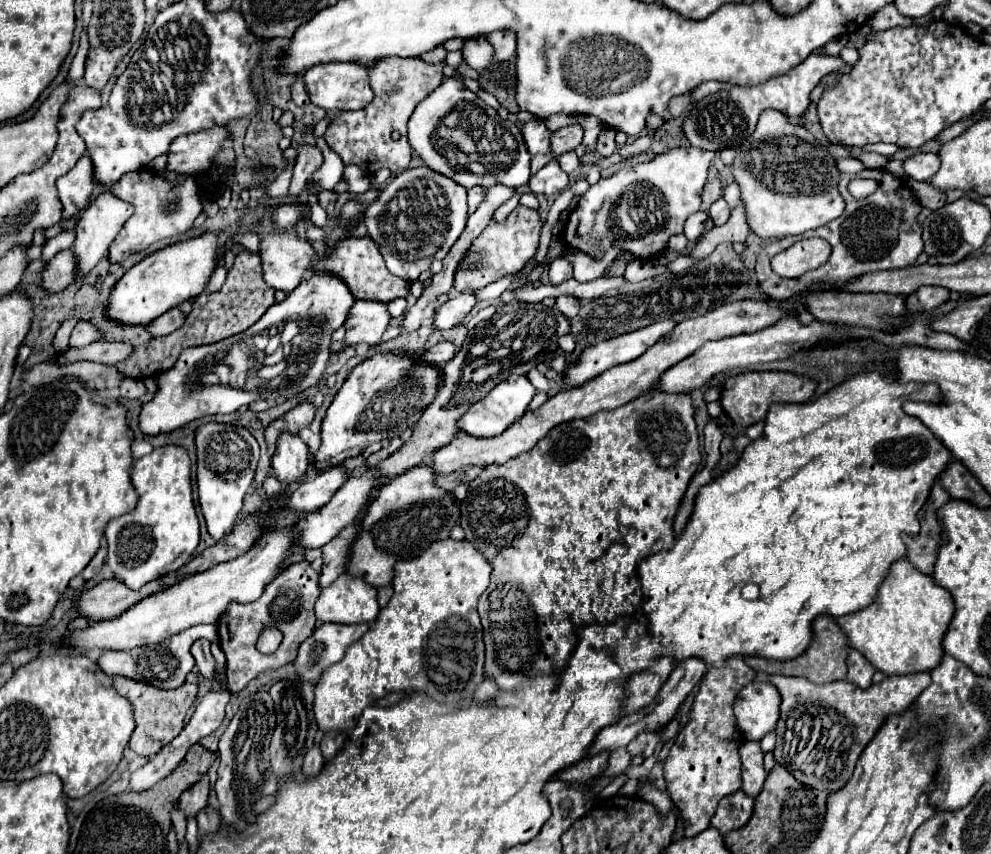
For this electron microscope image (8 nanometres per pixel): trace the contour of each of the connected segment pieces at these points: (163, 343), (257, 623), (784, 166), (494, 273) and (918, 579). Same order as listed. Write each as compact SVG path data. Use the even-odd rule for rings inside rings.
M249 249L241 251L235 257L235 265L233 265L233 269L229 269L227 281L223 283L221 291L209 293L209 289L205 289L199 297L195 297L193 311L187 315L187 321L181 329L177 329L165 337L155 337L147 345L137 345L135 353L125 363L119 363L117 369L123 375L133 377L133 379L151 377L151 375L171 369L177 363L177 357L181 355L181 351L187 347L211 345L211 343L223 341L227 337L233 337L241 331L249 329L253 323L257 323L261 319L265 309L269 309L269 305L275 303L275 297L273 297L275 289L269 289L269 285L265 285L261 263L263 261L257 253L253 253Z
M295 563L287 571L281 573L281 579L273 581L267 585L265 593L253 601L253 603L233 603L229 605L229 617L227 611L219 619L219 639L221 639L221 649L227 657L227 667L225 667L225 677L227 677L227 689L231 693L239 693L241 689L247 687L251 679L255 679L259 673L269 671L269 669L279 669L297 657L299 645L313 633L315 629L315 601L319 595L319 585L317 585L317 573L305 563ZM273 625L283 633L283 641L279 649L271 655L263 655L257 651L257 639L259 633L267 627Z
M773 109L761 113L753 137L739 147L739 155L733 161L733 175L741 187L741 199L745 201L751 231L767 241L779 241L787 235L801 235L809 229L819 229L837 219L845 209L845 201L839 193L837 161L829 149L821 145L807 129L797 127L783 113Z
M515 207L505 221L491 221L483 233L473 241L467 255L461 259L455 271L455 291L477 291L485 285L497 281L499 277L507 273L519 271L527 259L531 259L539 247L539 231L543 227L543 221L539 217L539 211L529 207Z
M907 557L891 563L885 579L879 585L873 603L861 611L837 617L837 625L845 631L851 647L887 675L905 675L931 671L939 665L943 647L941 639L953 617L951 593L939 587L931 575L921 573Z

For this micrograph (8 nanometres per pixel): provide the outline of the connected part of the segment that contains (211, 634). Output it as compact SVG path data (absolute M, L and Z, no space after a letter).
M199 624L195 627L189 627L181 633L175 633L171 635L169 639L157 643L157 645L145 645L141 649L125 649L125 651L105 651L97 665L109 675L109 677L115 677L115 675L123 675L123 677L129 677L129 679L135 679L135 681L141 681L141 683L147 683L147 685L153 685L153 687L159 687L159 689L177 689L181 683L185 683L185 677L187 673L193 669L195 661L189 653L189 647L193 645L195 639L205 638L209 641L218 639L218 629L216 624Z

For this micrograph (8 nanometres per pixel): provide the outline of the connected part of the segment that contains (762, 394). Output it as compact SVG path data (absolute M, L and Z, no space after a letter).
M749 371L737 377L727 377L721 387L719 401L723 405L723 411L733 419L733 425L739 431L745 431L753 423L765 419L773 403L805 403L813 397L813 391L815 383L805 377L779 371Z

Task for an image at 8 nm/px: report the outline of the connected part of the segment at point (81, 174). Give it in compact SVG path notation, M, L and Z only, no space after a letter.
M83 155L67 175L57 179L57 191L63 203L63 217L77 215L87 207L93 191L93 165L89 155Z

